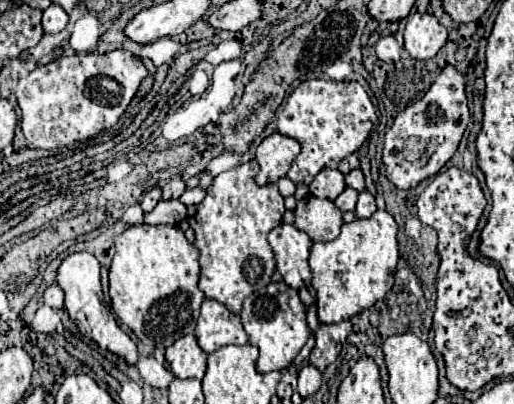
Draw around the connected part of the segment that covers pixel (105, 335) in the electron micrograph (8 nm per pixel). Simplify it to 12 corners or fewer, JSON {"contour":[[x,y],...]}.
{"contour":[[88,251],[58,267],[64,309],[78,331],[128,365],[134,341],[104,305],[100,263]]}

